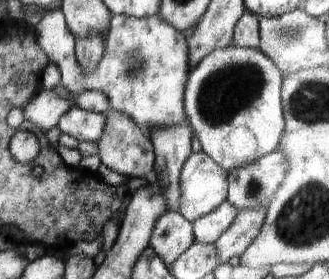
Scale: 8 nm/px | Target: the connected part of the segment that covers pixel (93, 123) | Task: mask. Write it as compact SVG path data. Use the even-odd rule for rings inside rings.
M72 105L60 122L57 124L61 134L68 134L74 137L79 143L82 141L98 142L102 131L104 131L106 114L83 111Z

